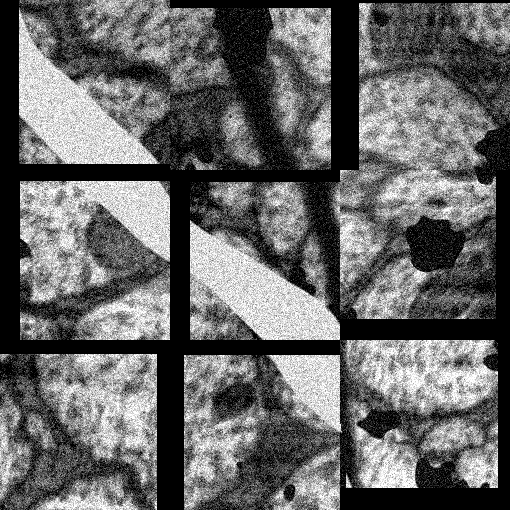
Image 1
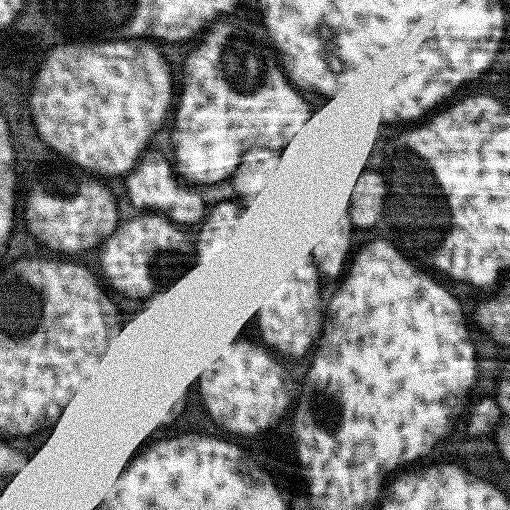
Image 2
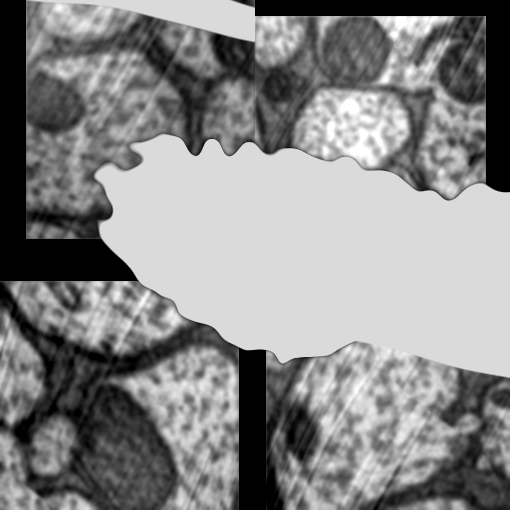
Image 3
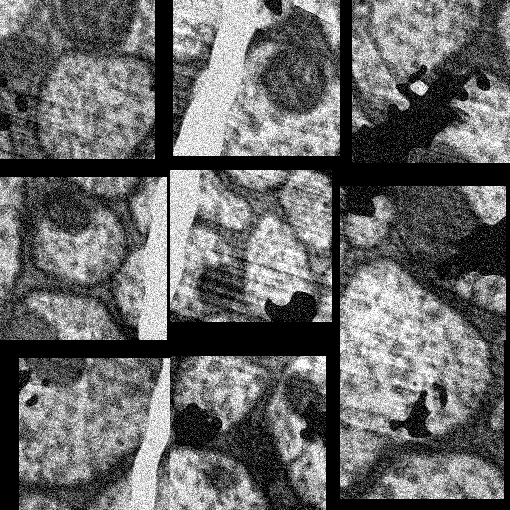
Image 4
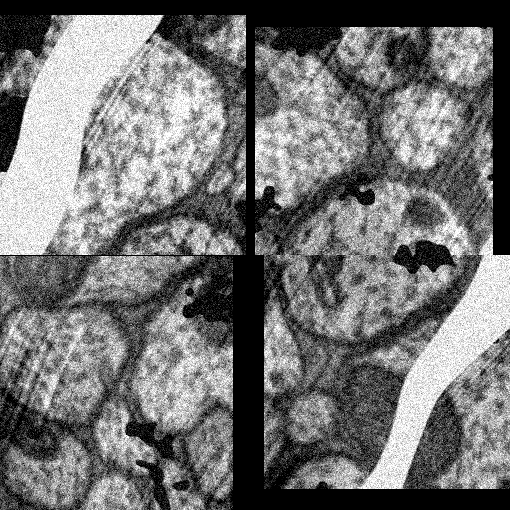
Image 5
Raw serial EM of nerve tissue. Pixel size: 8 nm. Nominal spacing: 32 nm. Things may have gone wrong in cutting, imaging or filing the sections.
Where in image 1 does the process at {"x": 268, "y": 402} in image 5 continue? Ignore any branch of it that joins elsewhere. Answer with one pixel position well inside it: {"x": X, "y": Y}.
{"x": 289, "y": 204}

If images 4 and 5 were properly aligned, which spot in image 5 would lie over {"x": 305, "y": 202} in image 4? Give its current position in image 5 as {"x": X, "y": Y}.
{"x": 210, "y": 451}

